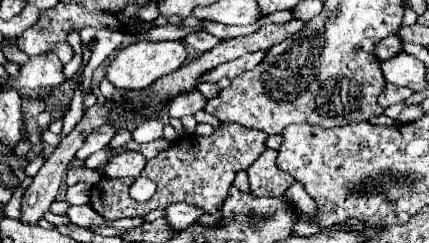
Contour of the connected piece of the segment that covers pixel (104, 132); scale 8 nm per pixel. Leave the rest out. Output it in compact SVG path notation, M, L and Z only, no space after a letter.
M111 124L101 126L101 128L95 128L95 130L87 136L85 144L83 144L81 150L75 154L75 158L77 158L77 160L89 158L93 152L105 148L105 146L115 138L115 134L117 134L117 130L115 130L115 126L111 126Z

